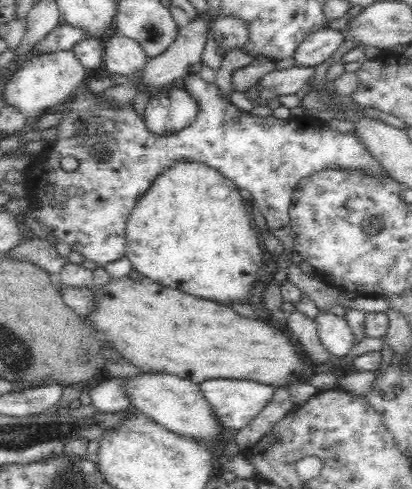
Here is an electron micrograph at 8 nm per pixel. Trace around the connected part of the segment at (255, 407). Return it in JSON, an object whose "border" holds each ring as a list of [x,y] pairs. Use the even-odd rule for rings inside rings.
{"border":[[[224,378],[204,380],[204,383],[198,386],[206,401],[208,401],[208,407],[212,411],[216,423],[220,423],[224,430],[232,431],[233,433],[250,424],[250,420],[266,406],[266,402],[270,400],[275,390],[272,385],[261,384],[252,380]]]}

